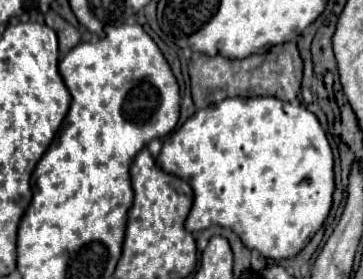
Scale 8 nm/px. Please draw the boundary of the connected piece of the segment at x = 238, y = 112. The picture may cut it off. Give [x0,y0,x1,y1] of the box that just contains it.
[156,97,335,259]

